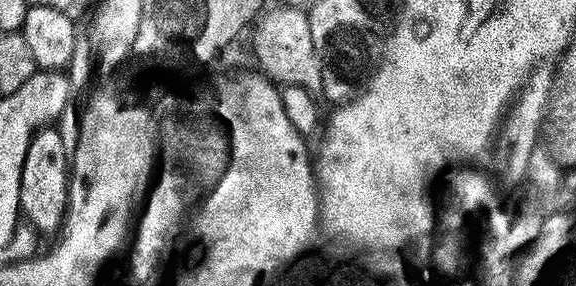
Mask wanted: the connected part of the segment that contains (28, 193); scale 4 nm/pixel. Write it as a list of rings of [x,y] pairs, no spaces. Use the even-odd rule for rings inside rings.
[[[46,126],[34,132],[23,158],[23,174],[19,178],[20,215],[30,219],[38,233],[62,231],[65,211],[69,205],[71,153],[63,148],[56,127]]]

